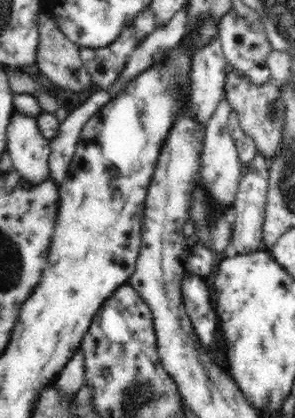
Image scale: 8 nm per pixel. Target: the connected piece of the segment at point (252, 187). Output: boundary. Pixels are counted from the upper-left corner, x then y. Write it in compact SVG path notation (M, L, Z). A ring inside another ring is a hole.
M257 151L255 159L249 163L238 185L238 192L232 208L235 209L235 222L232 225L232 241L230 252L251 254L262 248L262 227L265 217L267 185L269 183L269 159Z

